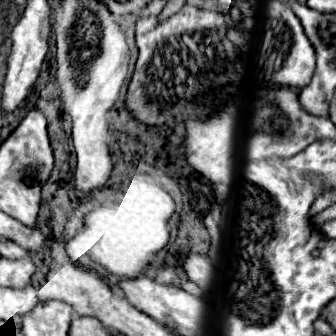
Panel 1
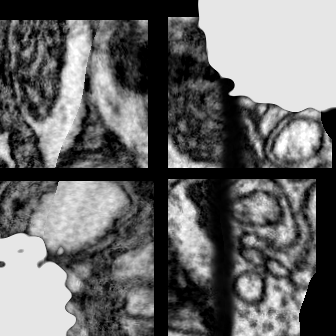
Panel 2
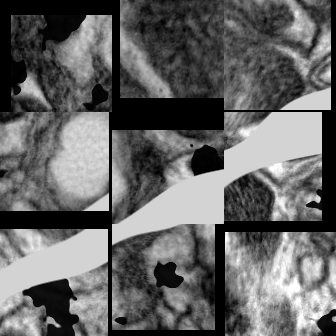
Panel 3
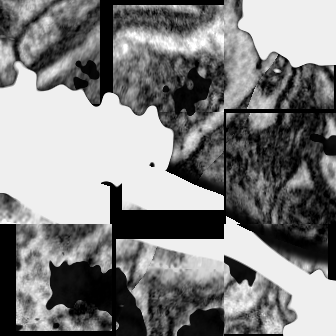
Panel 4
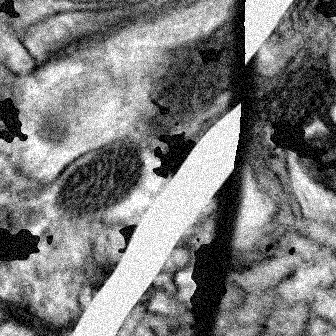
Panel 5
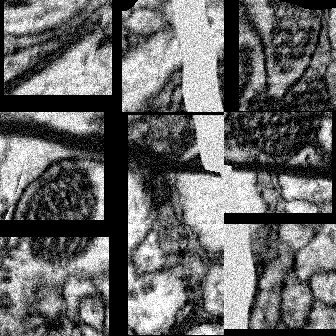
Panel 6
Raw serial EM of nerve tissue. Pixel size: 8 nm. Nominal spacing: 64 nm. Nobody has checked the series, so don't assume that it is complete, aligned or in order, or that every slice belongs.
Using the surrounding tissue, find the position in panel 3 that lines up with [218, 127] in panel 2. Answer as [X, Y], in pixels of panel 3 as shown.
[221, 63]

